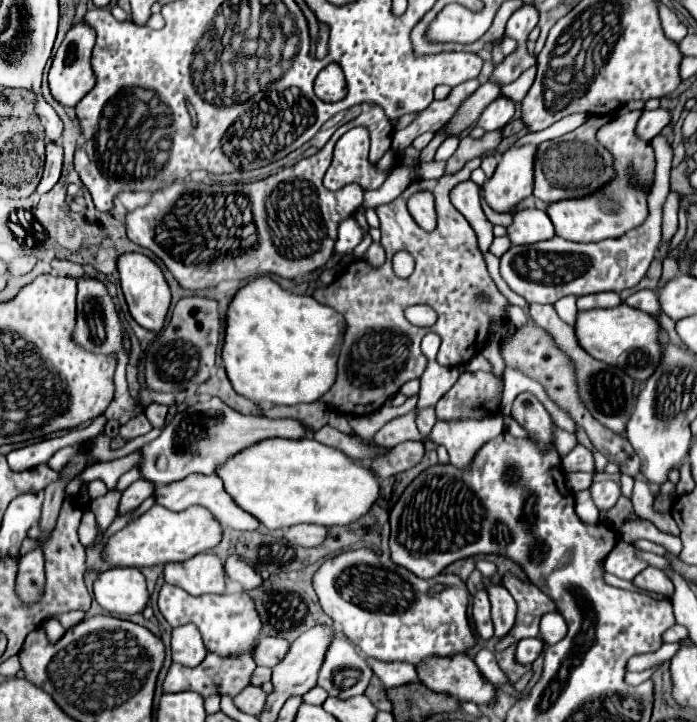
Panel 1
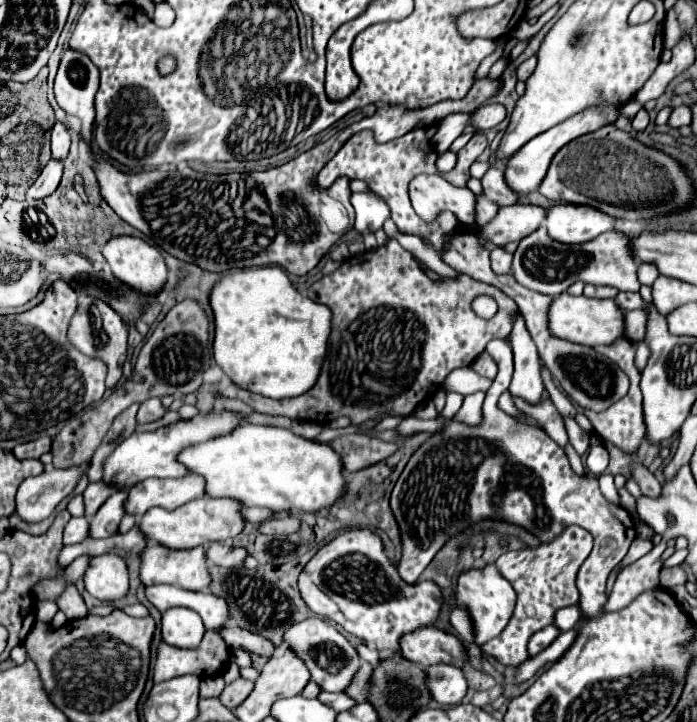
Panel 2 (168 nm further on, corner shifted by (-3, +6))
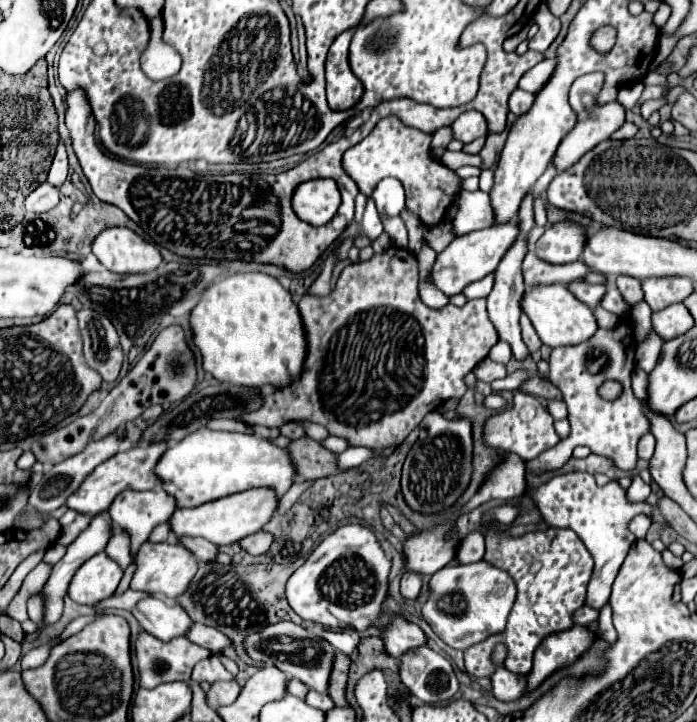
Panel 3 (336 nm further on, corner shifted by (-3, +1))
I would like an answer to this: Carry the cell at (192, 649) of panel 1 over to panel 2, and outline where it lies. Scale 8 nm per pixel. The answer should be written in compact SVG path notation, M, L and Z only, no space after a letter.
M169 608L161 612L161 636L177 648L195 648L205 634L203 620L189 608Z

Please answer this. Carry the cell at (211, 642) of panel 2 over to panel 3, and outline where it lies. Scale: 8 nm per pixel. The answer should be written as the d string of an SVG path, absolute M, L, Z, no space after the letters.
M141 633L139 639L137 639L137 659L139 659L139 669L141 669L141 687L153 689L159 683L189 681L193 667L199 661L209 659L209 657L211 657L209 649L191 643L187 637L177 637L177 639L169 641L169 643L163 643L161 639L157 639L157 637L149 635L149 633Z

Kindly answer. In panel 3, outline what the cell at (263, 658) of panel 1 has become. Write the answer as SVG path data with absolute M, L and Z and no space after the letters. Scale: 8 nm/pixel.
M195 623L193 629L189 629L187 633L189 641L201 645L201 647L207 647L211 651L223 651L225 647L231 647L231 639L221 633L219 629L213 629L209 625L201 625L201 623Z

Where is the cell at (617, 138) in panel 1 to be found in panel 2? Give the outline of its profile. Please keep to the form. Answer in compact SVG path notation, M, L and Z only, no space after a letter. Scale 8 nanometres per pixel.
M553 204L547 212L545 226L551 240L561 244L583 244L599 234L613 230L615 218L601 214L589 206L577 204Z

